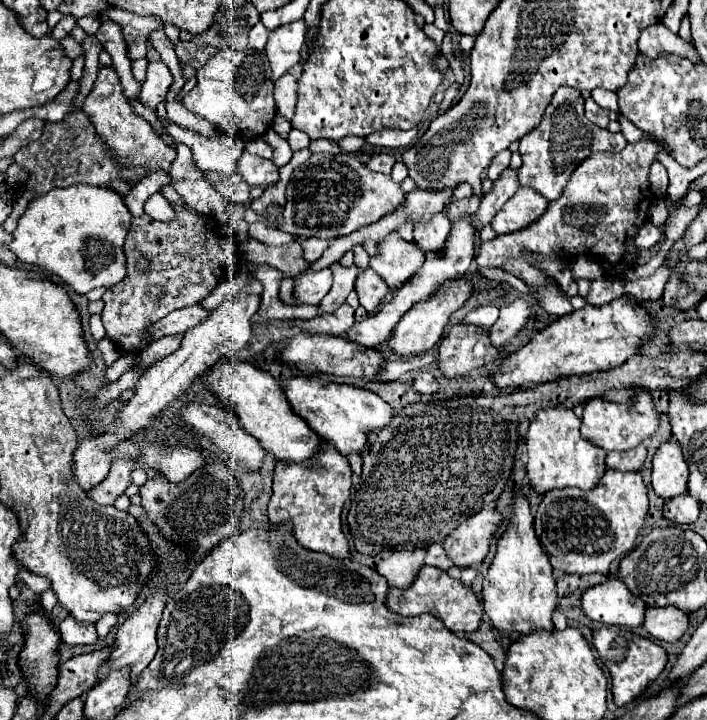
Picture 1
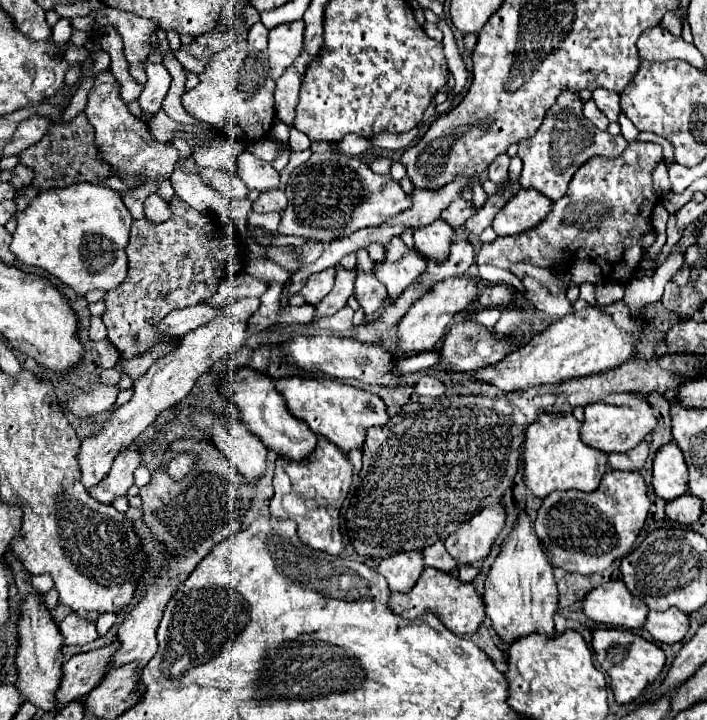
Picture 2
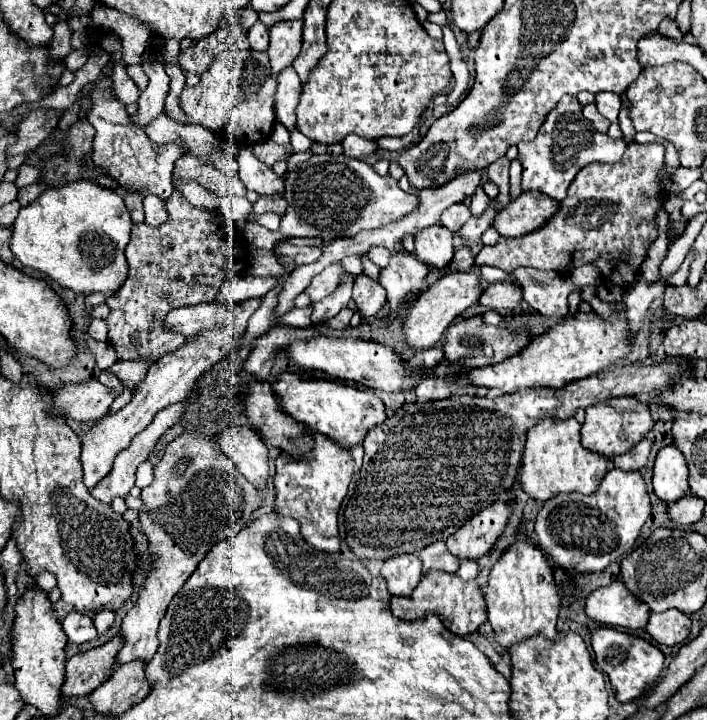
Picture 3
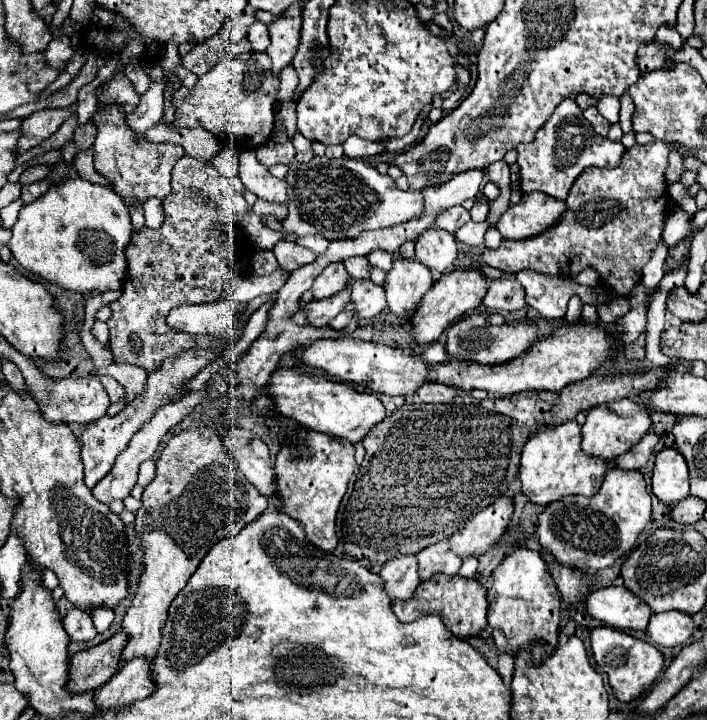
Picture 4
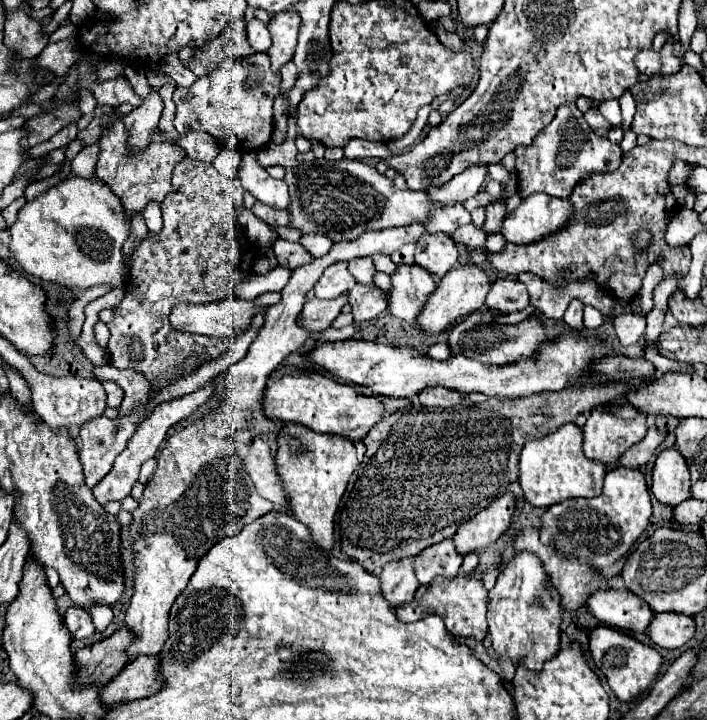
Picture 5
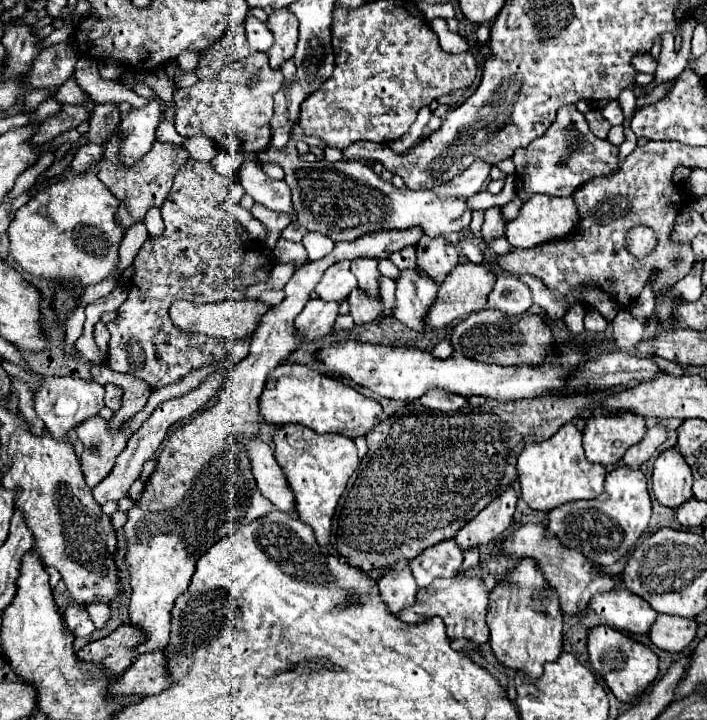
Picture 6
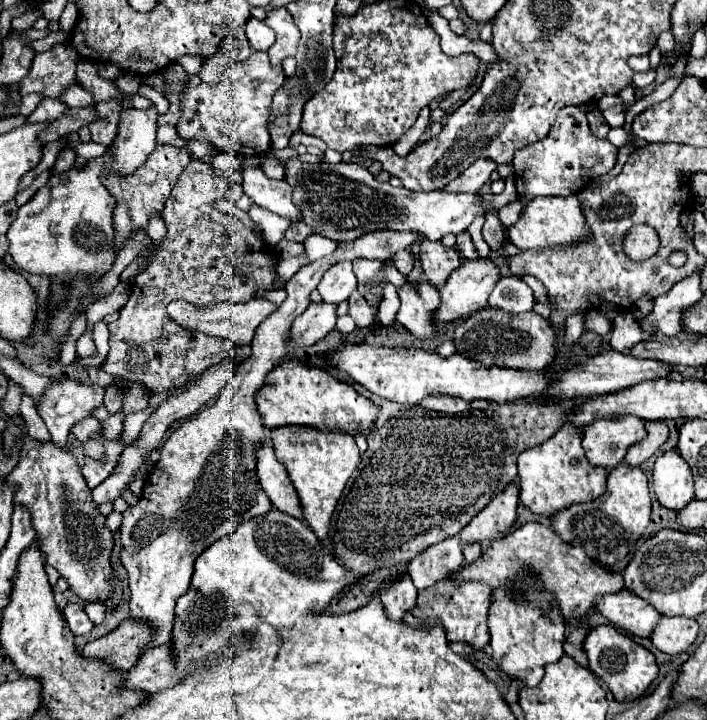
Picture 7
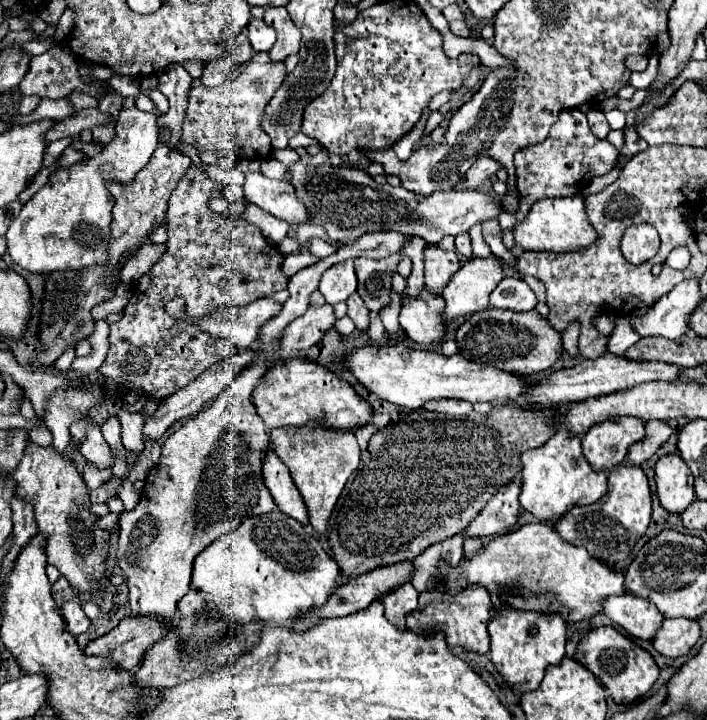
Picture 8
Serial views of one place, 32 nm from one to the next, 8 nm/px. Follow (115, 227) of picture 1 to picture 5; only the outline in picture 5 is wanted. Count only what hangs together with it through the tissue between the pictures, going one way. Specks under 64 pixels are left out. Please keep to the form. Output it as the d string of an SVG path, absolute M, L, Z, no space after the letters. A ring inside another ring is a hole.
M78 176L66 178L52 186L48 192L40 194L36 200L28 202L20 212L14 226L10 226L10 252L18 264L44 280L60 282L70 290L88 290L92 286L108 284L120 288L126 282L126 264L122 256L122 244L130 236L130 220L124 216L122 202L112 194L112 190L96 180L84 180Z

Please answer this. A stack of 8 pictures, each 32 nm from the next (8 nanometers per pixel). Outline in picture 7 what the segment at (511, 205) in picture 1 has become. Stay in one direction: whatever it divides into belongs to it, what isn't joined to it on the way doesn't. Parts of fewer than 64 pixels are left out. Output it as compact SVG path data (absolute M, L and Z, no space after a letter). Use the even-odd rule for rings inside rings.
M568 196L568 198L534 198L534 202L528 202L528 208L522 210L518 222L506 228L506 234L508 240L518 250L542 250L548 246L578 244L586 240L590 232L584 226L584 216L578 198Z

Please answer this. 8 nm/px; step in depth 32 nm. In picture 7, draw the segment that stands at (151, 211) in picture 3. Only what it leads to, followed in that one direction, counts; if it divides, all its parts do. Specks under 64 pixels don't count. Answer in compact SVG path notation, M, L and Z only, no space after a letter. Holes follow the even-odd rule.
M152 214L146 232L148 232L148 238L150 238L150 240L162 240L162 238L166 236L166 228L164 228L164 220L162 220L162 216Z

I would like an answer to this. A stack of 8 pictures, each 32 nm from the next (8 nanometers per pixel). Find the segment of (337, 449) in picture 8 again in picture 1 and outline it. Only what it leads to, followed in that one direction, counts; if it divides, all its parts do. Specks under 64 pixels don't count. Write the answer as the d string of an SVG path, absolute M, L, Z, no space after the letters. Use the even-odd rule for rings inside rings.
M322 442L322 450L306 462L276 462L274 468L274 494L268 502L268 520L270 530L276 530L280 524L292 524L292 536L306 550L324 552L334 558L350 556L350 544L342 532L342 506L350 494L350 464L348 460L332 448L328 442ZM296 506L296 508L288 508ZM298 510L298 514L292 514Z

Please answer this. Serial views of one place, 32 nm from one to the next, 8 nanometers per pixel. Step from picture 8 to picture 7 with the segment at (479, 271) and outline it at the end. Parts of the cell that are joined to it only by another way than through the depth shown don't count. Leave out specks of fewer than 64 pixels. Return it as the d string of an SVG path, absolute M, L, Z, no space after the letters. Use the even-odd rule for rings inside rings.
M466 260L462 266L458 266L446 280L446 284L440 288L440 306L434 310L434 324L444 326L448 322L460 320L470 316L472 312L484 310L488 306L488 296L494 290L496 282L500 278L500 272L494 262L490 260Z

